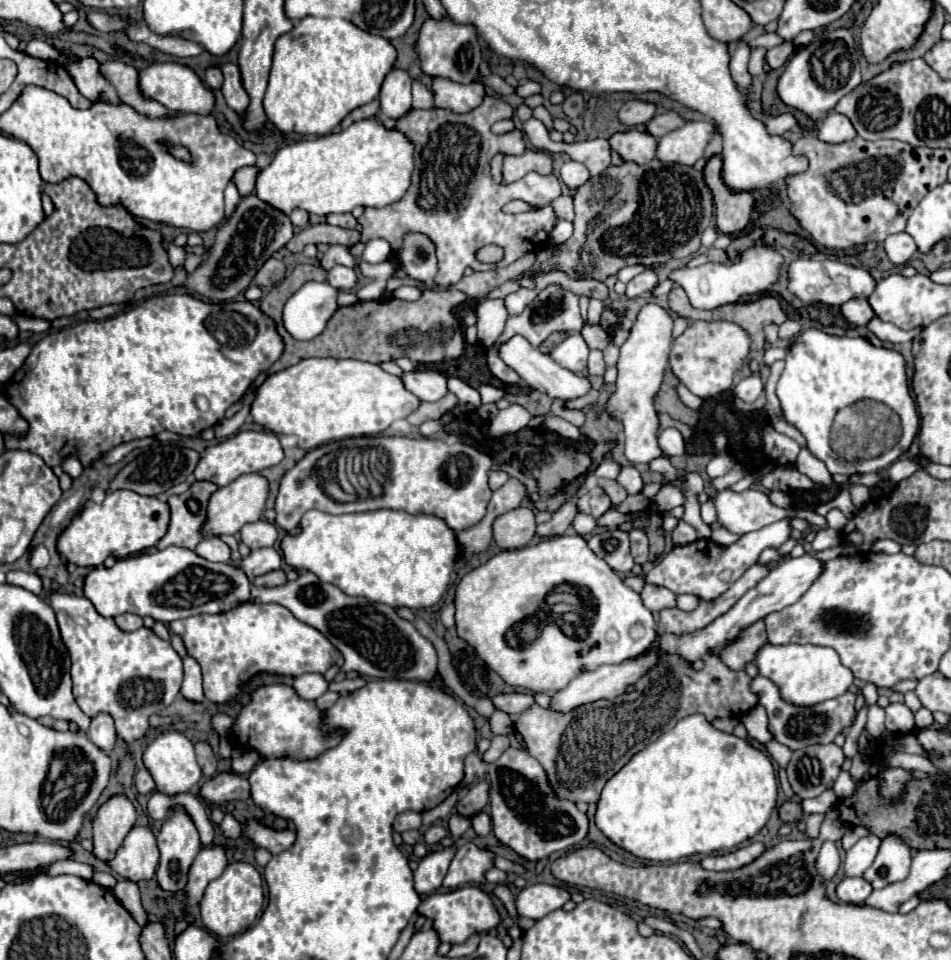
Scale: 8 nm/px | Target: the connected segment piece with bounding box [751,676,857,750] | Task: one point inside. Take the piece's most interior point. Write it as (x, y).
(797, 727)

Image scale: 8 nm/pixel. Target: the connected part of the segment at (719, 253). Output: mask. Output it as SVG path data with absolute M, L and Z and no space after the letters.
M709 248L707 252L695 256L691 260L689 266L697 266L697 264L703 264L703 262L725 262L727 256L725 256L725 250L717 250L717 248Z

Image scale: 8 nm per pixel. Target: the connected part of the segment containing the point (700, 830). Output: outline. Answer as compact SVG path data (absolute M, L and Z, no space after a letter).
M691 714L681 718L673 730L661 734L661 738L637 752L607 780L597 802L595 824L613 844L637 858L673 862L693 854L735 850L765 826L775 806L777 778L771 760L745 740L713 728L703 714Z

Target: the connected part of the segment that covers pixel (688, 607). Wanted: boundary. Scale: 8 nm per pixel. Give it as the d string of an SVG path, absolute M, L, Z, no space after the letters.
M681 594L677 596L677 608L683 610L683 612L693 612L699 604L699 598L697 596L691 596L691 594Z

